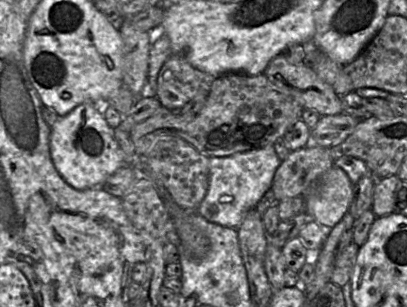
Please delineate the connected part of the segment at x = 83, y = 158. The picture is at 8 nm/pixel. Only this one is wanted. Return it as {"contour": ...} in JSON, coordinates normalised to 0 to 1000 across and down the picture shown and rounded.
{"contour":[[[201,336],[160,378],[145,378],[123,420],[128,528],[150,577],[182,616],[246,612],[270,570],[310,541],[310,505],[278,446],[278,420],[263,404],[253,365],[229,336]]]}

